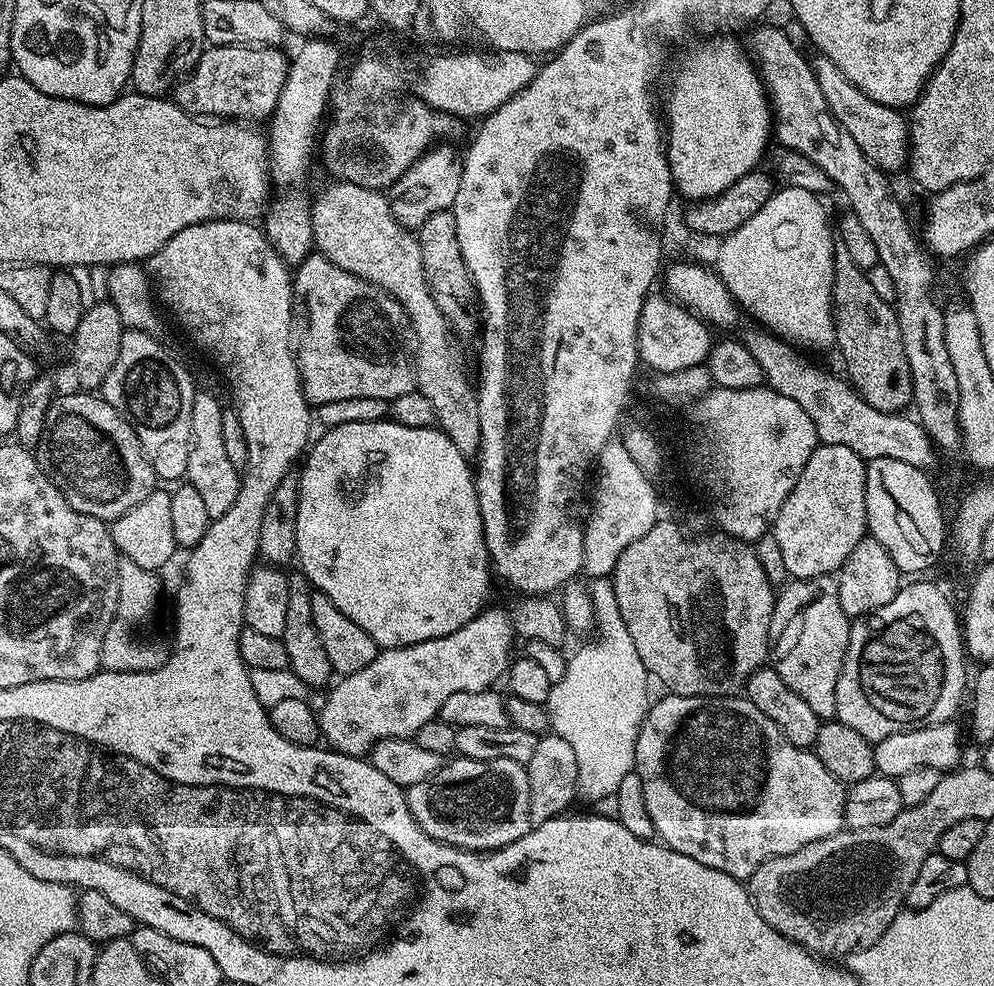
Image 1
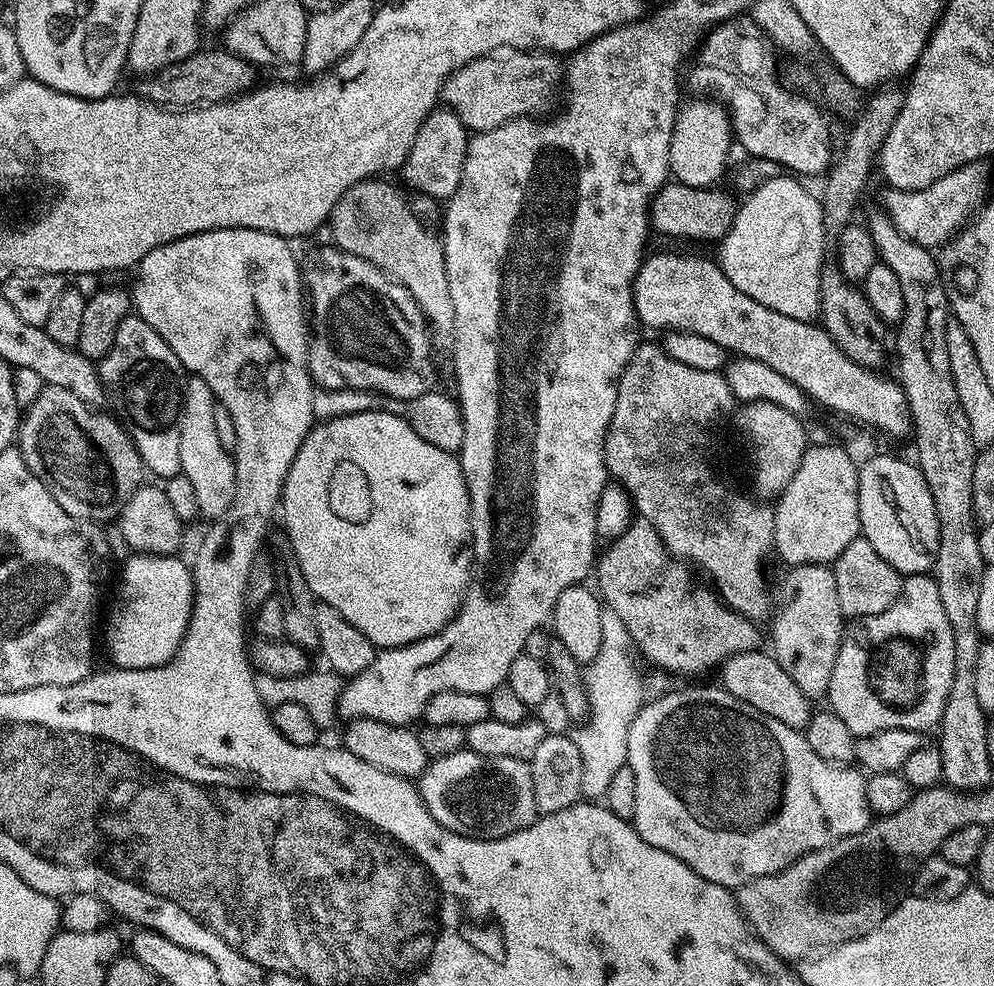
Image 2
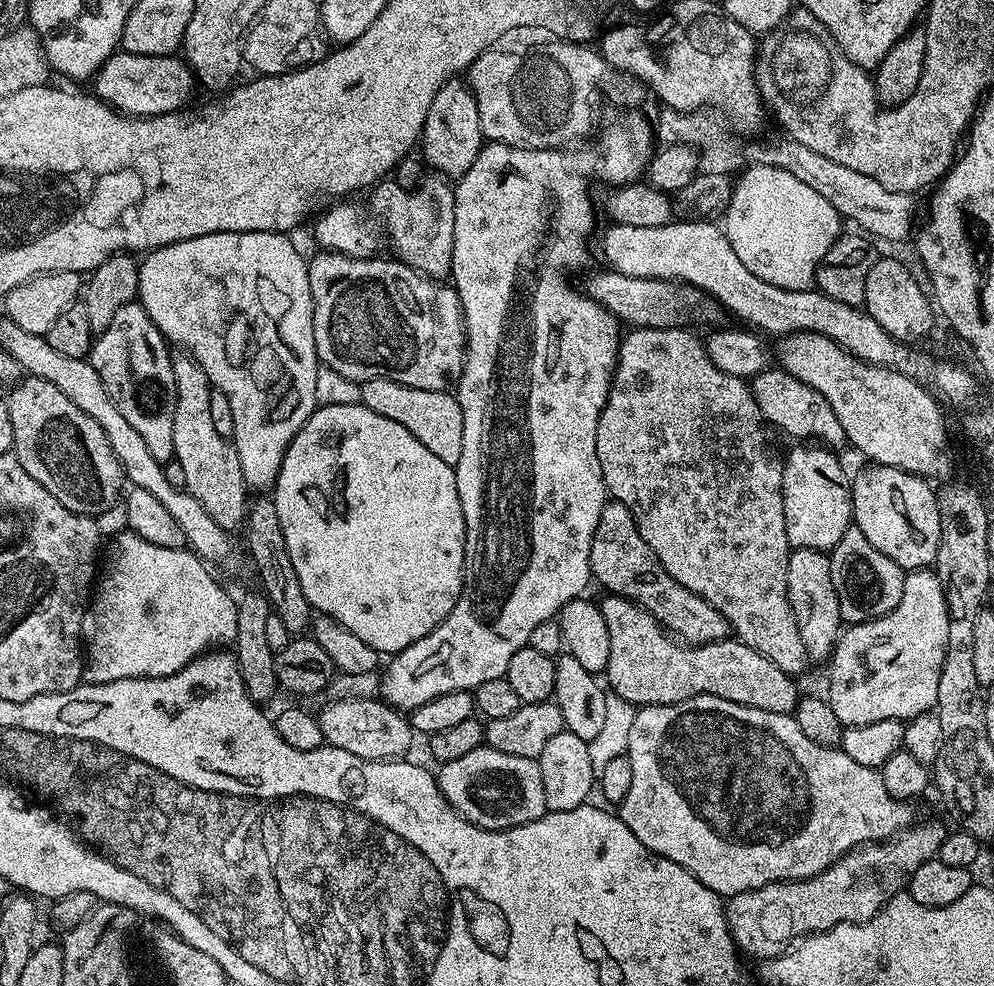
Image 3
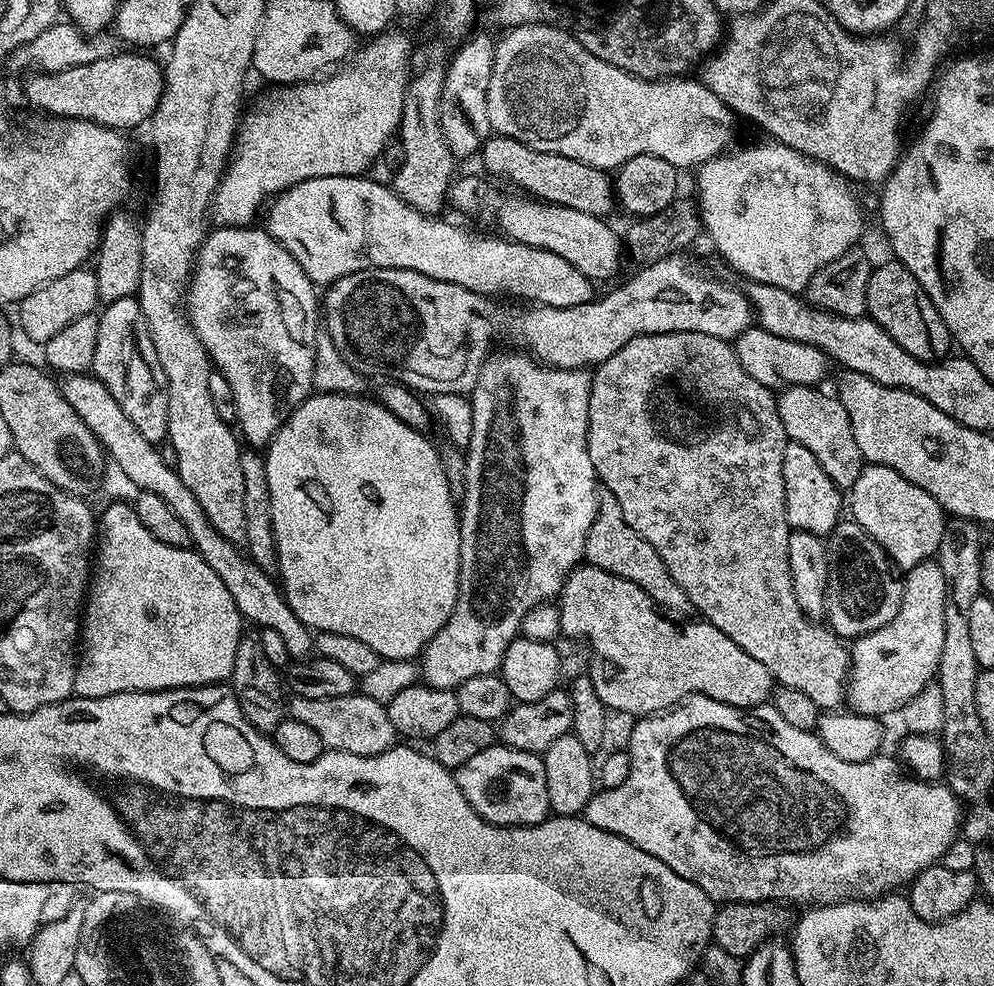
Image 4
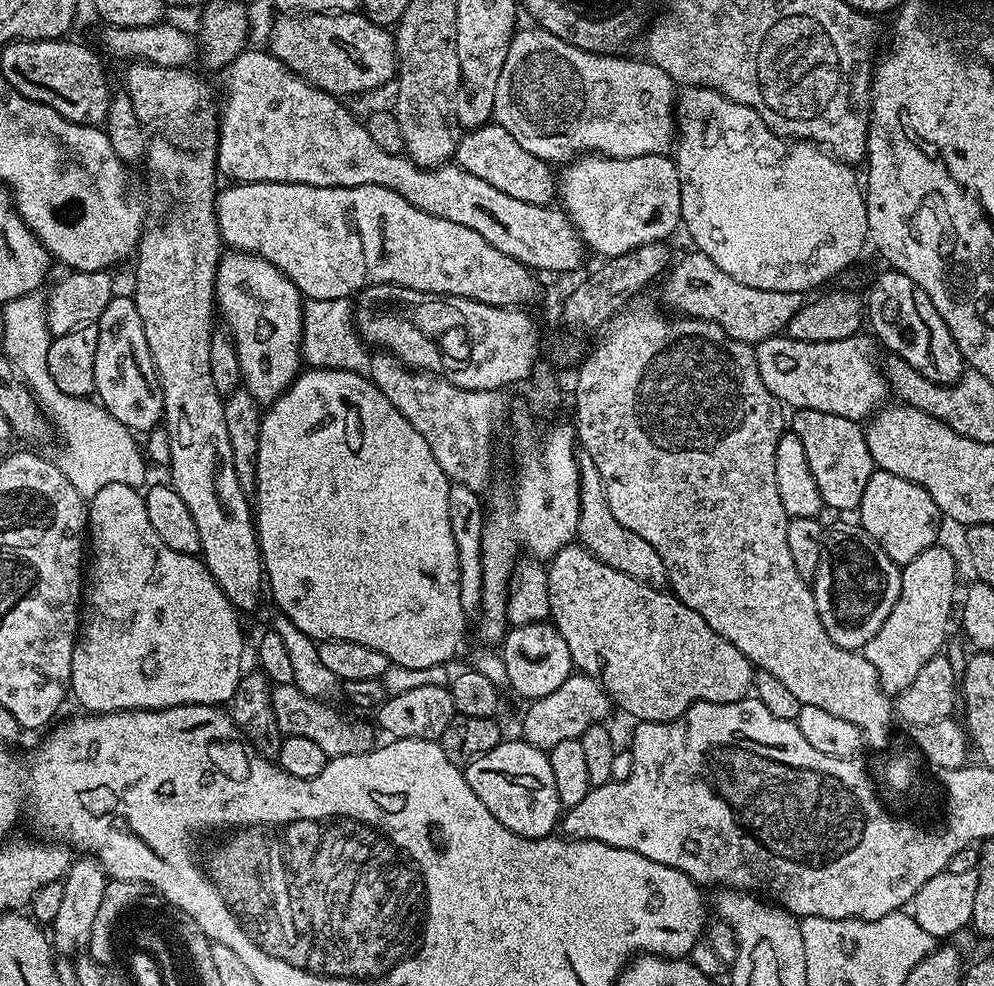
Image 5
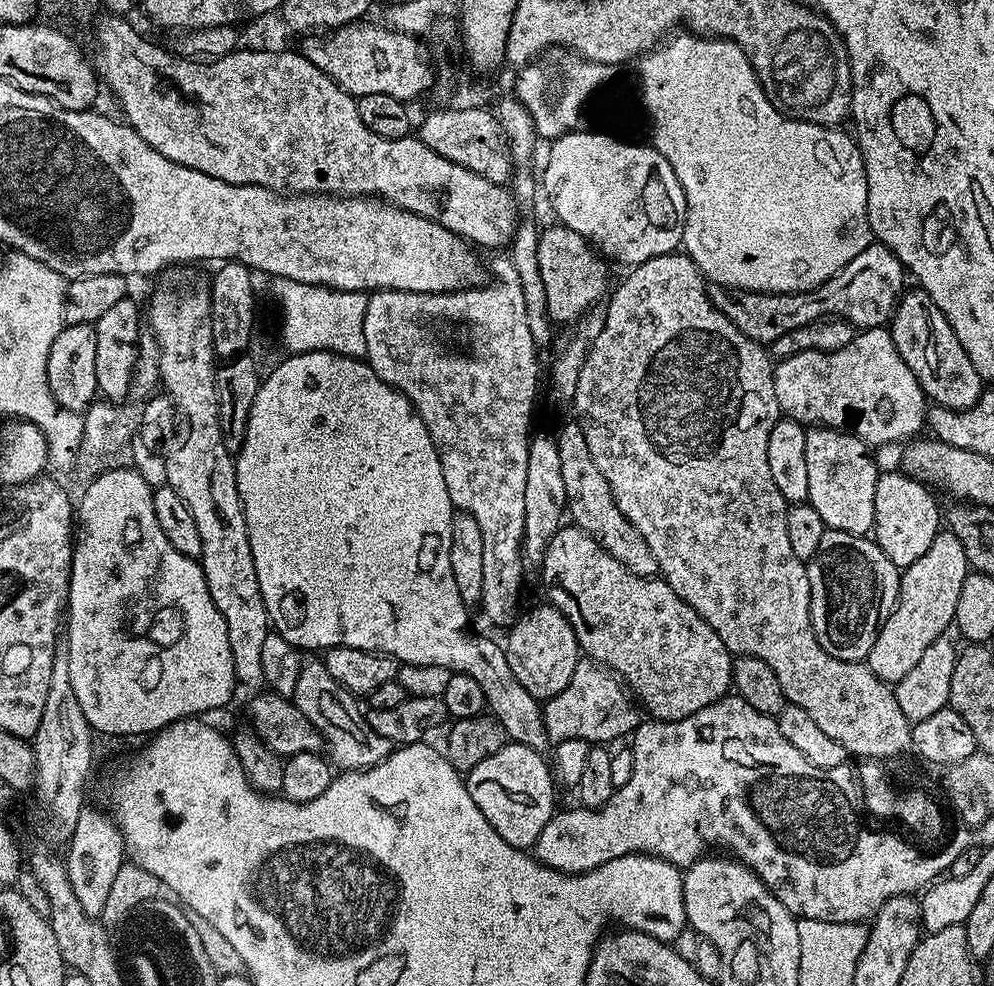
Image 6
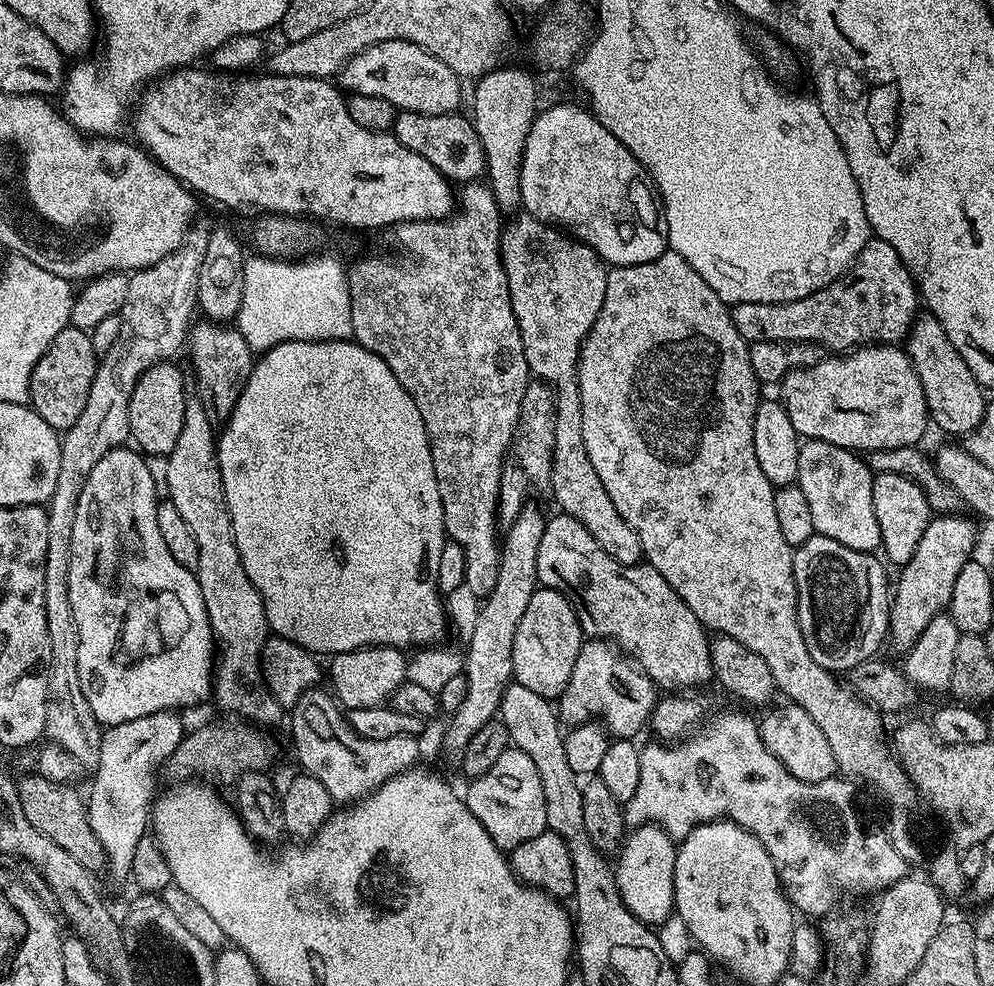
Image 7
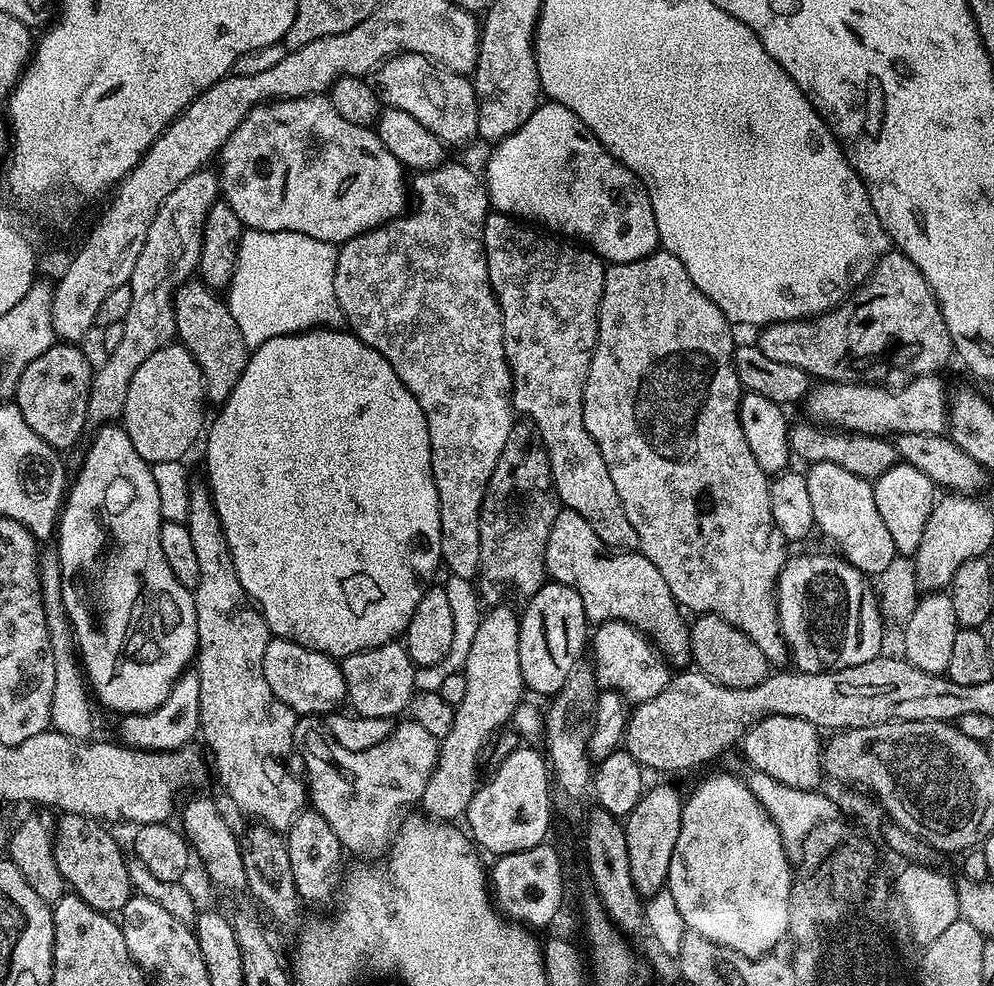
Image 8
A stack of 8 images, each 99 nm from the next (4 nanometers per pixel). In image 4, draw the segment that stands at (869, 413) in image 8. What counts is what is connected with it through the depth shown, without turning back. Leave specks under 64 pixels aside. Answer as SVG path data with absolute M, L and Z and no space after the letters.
M753 326L743 332L734 341L736 356L742 362L742 370L750 374L750 378L758 378L762 386L773 390L806 386L811 388L819 385L820 379L828 372L829 357L809 344L794 342L790 338L778 338L778 334L770 334L766 329Z

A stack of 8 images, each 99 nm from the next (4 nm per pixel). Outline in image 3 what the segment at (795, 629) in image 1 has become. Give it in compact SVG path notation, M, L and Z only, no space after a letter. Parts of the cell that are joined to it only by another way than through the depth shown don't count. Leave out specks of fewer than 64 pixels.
M792 548L786 566L786 590L809 661L827 661L842 631L838 594L834 590L834 578L830 578L829 553L819 548Z

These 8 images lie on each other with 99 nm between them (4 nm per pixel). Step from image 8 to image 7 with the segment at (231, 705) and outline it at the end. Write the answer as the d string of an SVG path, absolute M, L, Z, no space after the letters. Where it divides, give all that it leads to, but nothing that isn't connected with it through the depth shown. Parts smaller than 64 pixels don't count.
M189 399L178 446L174 446L167 456L166 496L174 502L174 506L178 506L178 511L198 541L198 566L194 571L202 590L202 602L206 602L212 639L218 649L218 659L214 664L214 701L224 714L243 718L257 726L276 724L282 709L264 685L260 669L260 655L270 635L268 619L262 598L254 582L250 582L234 542L234 526L230 522L230 510L226 506L222 474L216 457L217 439L200 399Z

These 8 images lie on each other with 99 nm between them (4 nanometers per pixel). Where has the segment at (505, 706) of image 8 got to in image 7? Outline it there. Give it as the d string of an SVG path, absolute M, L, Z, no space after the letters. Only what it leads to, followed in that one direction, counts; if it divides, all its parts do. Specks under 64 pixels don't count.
M527 505L507 527L508 534L502 538L498 582L494 582L494 590L490 590L490 594L483 597L480 613L474 621L474 630L467 633L468 652L464 656L462 673L468 680L466 698L462 701L462 706L458 706L458 710L451 713L449 720L452 721L444 732L444 748L448 752L463 753L470 738L474 738L474 734L478 734L478 730L486 722L497 719L504 692L513 679L514 634L538 587L538 542L542 542L542 530L546 523L546 516L533 506Z

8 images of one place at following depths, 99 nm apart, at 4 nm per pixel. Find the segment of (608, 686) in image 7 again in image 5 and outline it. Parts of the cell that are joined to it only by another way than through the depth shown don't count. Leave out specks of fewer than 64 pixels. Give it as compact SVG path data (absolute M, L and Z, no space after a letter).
M573 674L554 690L554 694L546 694L542 698L531 701L524 712L524 721L520 728L522 738L530 746L545 750L558 746L558 742L579 740L585 730L595 724L607 721L608 711L613 711L614 705L604 692L604 687L594 676Z

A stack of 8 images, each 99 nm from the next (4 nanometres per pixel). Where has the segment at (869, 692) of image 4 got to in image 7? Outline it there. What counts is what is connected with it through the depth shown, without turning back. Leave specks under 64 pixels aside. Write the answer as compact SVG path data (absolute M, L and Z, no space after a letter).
M936 514L926 526L926 534L918 541L918 550L914 558L899 569L900 581L895 581L894 595L890 600L888 631L890 644L901 650L914 646L918 634L930 624L935 616L941 615L954 594L954 581L958 579L958 570L973 559L976 548L976 528L964 517L964 514Z

